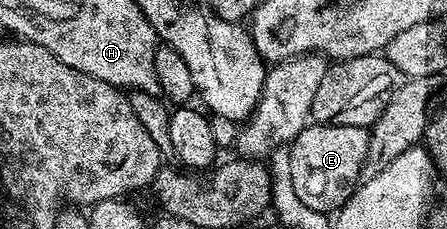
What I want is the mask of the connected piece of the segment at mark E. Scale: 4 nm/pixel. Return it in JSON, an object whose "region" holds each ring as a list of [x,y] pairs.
{"region":[[[308,123],[289,144],[290,173],[294,191],[302,204],[309,206],[310,210],[338,213],[363,176],[363,163],[369,150],[370,137],[370,131],[361,126]]]}

